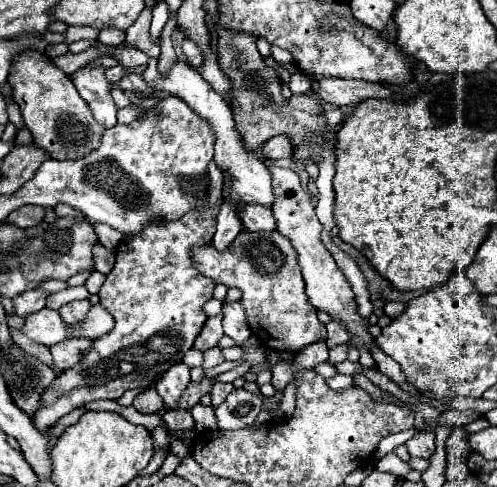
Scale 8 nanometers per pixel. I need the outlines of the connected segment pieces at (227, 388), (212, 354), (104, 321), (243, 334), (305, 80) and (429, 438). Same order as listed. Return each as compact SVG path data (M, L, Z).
M214 384L212 390L210 390L210 396L212 396L212 408L218 408L218 406L226 400L226 396L228 396L232 390L234 390L232 384Z
M214 346L214 348L210 348L210 350L206 350L206 352L204 352L204 362L202 362L202 368L204 368L204 370L214 368L214 366L218 366L220 362L224 362L222 352L220 352L220 348L218 348L218 346Z
M98 304L92 306L90 312L86 314L86 318L74 326L66 326L68 334L74 338L88 338L88 340L96 340L104 334L108 334L114 326L114 318Z
M232 302L232 304L226 304L222 308L222 314L224 314L224 332L226 336L230 336L236 346L242 346L250 336L250 328L248 328L248 322L246 322L246 316L244 316L244 310L242 310L242 304L240 302Z
M294 72L290 82L288 82L288 88L292 90L292 94L310 94L312 92L312 80L302 72Z
M416 432L408 442L406 448L410 456L430 458L434 454L434 432Z

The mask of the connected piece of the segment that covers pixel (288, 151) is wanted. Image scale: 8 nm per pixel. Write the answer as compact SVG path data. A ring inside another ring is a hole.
M274 136L264 144L264 156L270 160L278 158L292 158L294 156L294 142L286 136Z

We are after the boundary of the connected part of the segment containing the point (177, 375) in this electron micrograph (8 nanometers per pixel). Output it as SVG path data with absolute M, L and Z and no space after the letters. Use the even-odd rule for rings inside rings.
M178 362L170 370L166 370L166 374L162 374L162 378L156 382L156 392L162 396L168 408L172 408L178 402L184 388L190 384L190 370L190 366Z

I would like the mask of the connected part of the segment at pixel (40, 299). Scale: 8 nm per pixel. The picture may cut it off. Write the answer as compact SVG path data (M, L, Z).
M38 288L26 290L26 292L22 292L22 294L18 294L18 296L12 298L12 302L14 302L14 312L16 312L18 316L26 316L26 314L38 312L38 310L44 308L46 296L48 296L48 294L40 292Z

